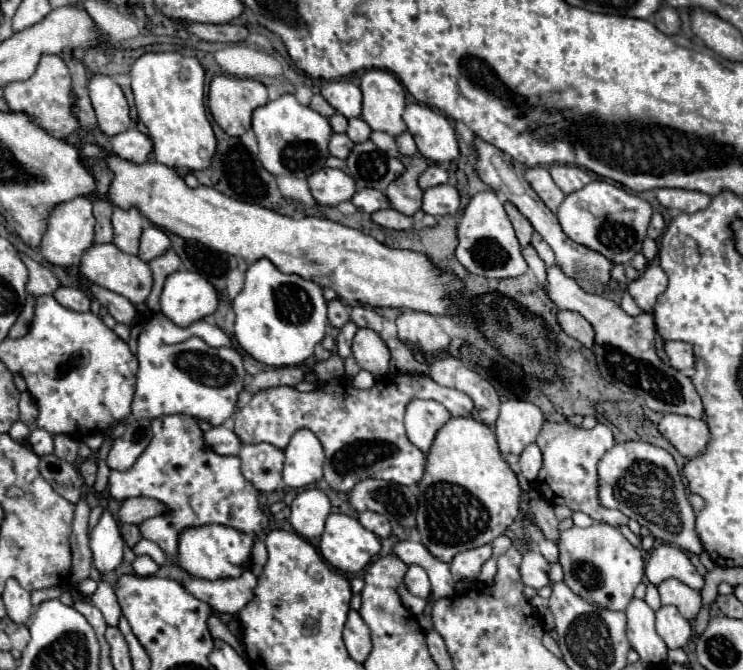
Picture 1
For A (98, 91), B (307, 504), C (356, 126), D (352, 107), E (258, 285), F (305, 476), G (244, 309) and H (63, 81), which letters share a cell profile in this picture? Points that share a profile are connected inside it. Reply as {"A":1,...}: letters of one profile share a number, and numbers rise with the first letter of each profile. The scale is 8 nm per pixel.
{"A":1,"B":2,"C":3,"D":4,"E":5,"F":6,"G":5,"H":7}

